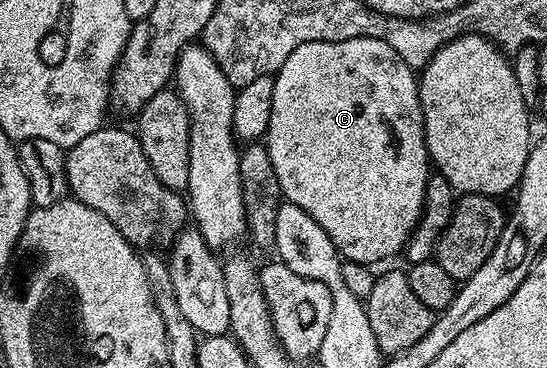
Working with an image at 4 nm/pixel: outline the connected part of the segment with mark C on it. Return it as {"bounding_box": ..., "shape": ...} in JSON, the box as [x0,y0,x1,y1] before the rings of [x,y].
{"bounding_box":[266,38,430,264],"shape":[[[355,38],[354,40],[310,40],[298,44],[290,56],[282,64],[282,68],[275,71],[276,83],[274,84],[274,100],[270,108],[270,124],[266,135],[266,147],[269,158],[273,162],[274,173],[278,178],[283,197],[309,213],[325,230],[326,235],[336,246],[336,251],[341,259],[349,262],[362,262],[365,264],[377,264],[383,258],[392,258],[396,253],[403,251],[408,244],[408,238],[416,221],[420,219],[420,213],[424,207],[426,196],[426,184],[430,173],[430,159],[426,140],[424,139],[424,117],[420,107],[420,87],[418,85],[417,71],[412,70],[386,44],[386,40],[377,38]]]}

